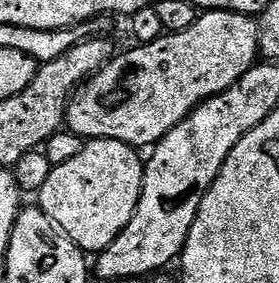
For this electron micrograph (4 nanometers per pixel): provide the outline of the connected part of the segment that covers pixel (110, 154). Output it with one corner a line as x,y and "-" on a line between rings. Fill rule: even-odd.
103,138
89,139
83,145
82,151
72,160
53,167
45,182
36,195
37,205
43,212
63,230
67,236
87,255
97,256
124,228
128,228
128,220
136,212
136,204
142,195
143,159
138,159
139,151
135,147
124,144
120,140
104,140

